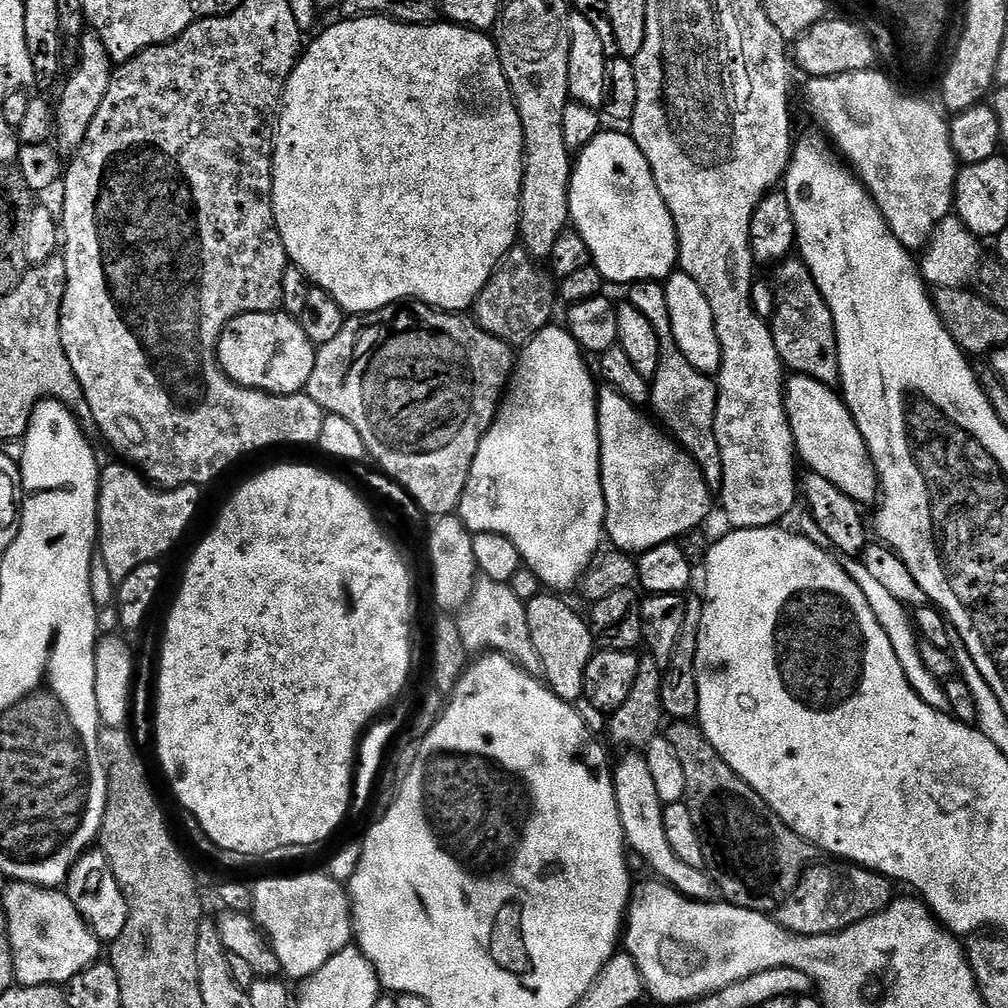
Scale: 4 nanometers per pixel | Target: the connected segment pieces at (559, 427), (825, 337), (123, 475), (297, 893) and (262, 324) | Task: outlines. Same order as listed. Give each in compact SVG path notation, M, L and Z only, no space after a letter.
M549 326L533 340L528 341L519 349L514 360L512 369L512 379L508 381L508 387L504 393L503 400L500 401L500 408L496 411L494 422L490 430L482 438L478 446L478 454L474 454L474 466L470 466L470 478L466 482L466 490L460 499L458 515L460 521L468 528L468 531L475 534L477 532L493 532L502 534L502 538L510 538L514 546L518 546L518 554L523 567L528 568L540 580L545 589L556 594L568 594L568 592L579 585L580 579L584 577L584 572L590 566L597 552L601 551L600 539L605 539L604 515L606 506L604 505L604 495L602 494L602 478L600 477L600 438L598 424L596 422L596 399L598 388L592 382L592 376L588 373L588 364L585 353L576 345L574 338L568 333L567 327Z
M789 258L775 265L770 285L775 308L770 319L774 346L789 373L809 376L829 386L839 385L840 363L834 318L804 261Z
M116 462L120 464L107 464L105 463L100 469L100 497L97 502L97 514L96 523L98 525L98 552L102 556L104 562L106 562L106 567L110 572L110 578L119 582L126 578L126 574L130 574L130 570L138 570L138 566L143 564L151 564L153 562L159 561L160 556L164 556L176 543L180 540L180 535L188 528L188 523L196 516L196 507L200 504L200 492L201 489L195 484L184 484L180 488L173 488L171 490L161 490L159 487L153 486L135 467L129 466L124 462Z
M312 872L309 876L264 880L252 888L250 912L272 945L272 952L278 954L281 973L293 976L296 982L322 970L338 950L354 940L350 901L345 889L327 874Z
M277 310L275 312L247 312L228 321L227 326L222 330L222 334L218 338L218 346L216 347L216 361L219 362L224 374L229 376L235 384L241 384L243 388L253 388L259 392L269 392L275 396L294 396L303 393L307 389L310 382L310 374L314 374L314 362L316 361L317 351L317 345L312 344L310 338L306 338L306 330L302 330L297 317L290 316L283 310Z

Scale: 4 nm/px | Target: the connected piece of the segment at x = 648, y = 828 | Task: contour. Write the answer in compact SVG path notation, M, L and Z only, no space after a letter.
M632 750L624 754L624 757L620 760L620 765L614 768L612 772L612 785L616 788L616 805L618 806L620 825L624 831L627 847L631 851L633 848L657 872L653 873L663 883L675 888L681 896L697 902L707 901L711 897L708 895L714 892L712 878L704 868L686 866L686 862L682 862L682 858L678 858L678 854L674 854L674 850L670 850L670 844L666 842L666 830L662 826L662 814L664 813L665 804L658 798L658 789L654 787L654 778L650 775L650 766L644 761L643 755L639 751Z

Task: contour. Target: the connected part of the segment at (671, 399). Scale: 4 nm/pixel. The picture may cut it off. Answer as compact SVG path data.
M642 280L631 285L627 292L627 303L642 312L646 322L652 324L652 329L656 331L660 339L658 370L650 381L650 408L656 411L655 419L663 425L667 435L675 440L700 467L709 489L719 489L722 482L722 456L718 450L718 438L714 430L715 379L711 375L694 370L694 366L690 366L690 362L686 362L682 350L678 350L678 346L672 343L672 327L670 326L663 283L655 280Z

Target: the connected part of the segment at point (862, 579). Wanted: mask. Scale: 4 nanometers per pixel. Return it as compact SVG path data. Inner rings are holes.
M848 558L843 561L843 568L848 572L850 578L858 584L858 590L866 596L866 602L870 604L870 610L874 610L874 618L882 624L882 630L886 630L886 638L890 638L890 646L894 646L894 654L898 654L898 662L902 665L902 670L918 698L926 702L926 706L934 706L934 710L950 713L950 698L946 698L946 690L943 683L926 670L926 664L922 662L920 653L921 641L918 639L918 633L913 617L910 612L904 609L904 604L867 568L856 558Z

